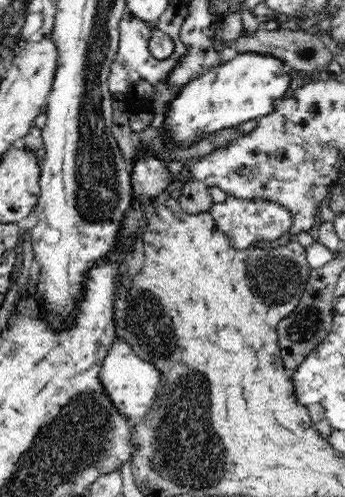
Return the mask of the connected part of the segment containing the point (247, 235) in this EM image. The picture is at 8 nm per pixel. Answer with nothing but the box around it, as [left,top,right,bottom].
[210,195,291,250]

